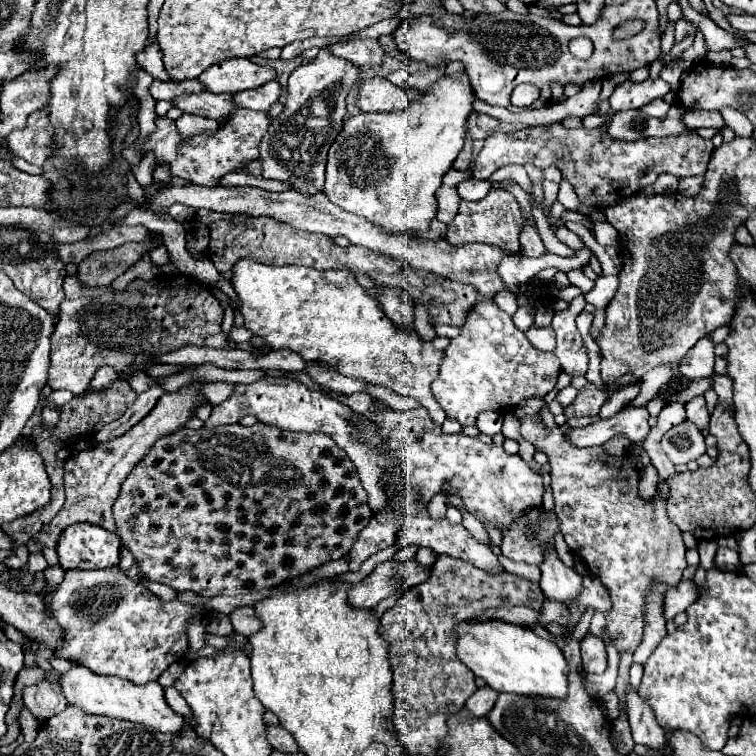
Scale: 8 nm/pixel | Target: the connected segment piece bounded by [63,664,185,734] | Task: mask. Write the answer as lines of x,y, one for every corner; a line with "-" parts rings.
77,664
67,674
63,674
63,694
69,704
81,706
87,714
101,714
101,716
109,716
109,718
117,718
117,720
145,724
159,732
179,734
185,724
183,718
179,714
175,714
169,708
169,704
165,702
165,692
159,686
159,682
149,682
149,684
137,686
137,684
117,678
117,676
93,674
89,668

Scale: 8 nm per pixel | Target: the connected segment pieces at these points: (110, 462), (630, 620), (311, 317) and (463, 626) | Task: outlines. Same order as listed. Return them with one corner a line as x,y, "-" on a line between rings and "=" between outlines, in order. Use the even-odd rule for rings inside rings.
195,384
189,388
181,388
177,392
165,392
159,402
155,404
155,408
137,424
133,426
133,430
125,432
121,438
109,440
101,446
91,446
87,450
81,450
77,454
71,454
65,460
63,466
63,480
65,480
65,504
63,508
57,512
57,516
45,526
41,528
41,532
27,544
29,552
41,552
45,546
55,548
57,540
61,536
61,532
77,522
91,522
97,524
109,532
115,532
115,518
111,514
111,506
115,504
117,496
119,496
119,488
125,480
125,476
133,470
133,466
149,452
149,448
165,434
175,432
177,428
181,428
193,414
193,410
201,404
203,396
201,396
201,386
203,384
=
521,416
519,422
521,436
549,458
555,514
569,550
585,560
589,572
593,576
599,576
599,580
603,582
603,586
611,596
611,610
605,616
611,644
617,648
619,654
625,652
633,654
643,634
643,598
647,594
647,586
653,580
665,582
667,586
675,586
681,580
683,570
687,568
681,530
677,530
677,526
673,526
673,522
669,522
667,516
667,492
669,492
667,484
661,482
659,486
661,496
655,496
651,502
645,502
639,498
637,492
639,470
631,464
629,456
609,456
601,446
591,448
573,446
559,426
549,430
543,424
543,420
539,420
539,416
=
239,260
233,268
233,288
241,300
241,314
245,328
267,342
271,350
291,350
307,362
321,362
335,368
339,374
357,378
369,384
381,384
401,396
419,400
429,410
433,422
443,424
445,412
431,394
431,382
439,374
443,350
433,348
431,340
423,340
415,330
405,332
397,328
381,310
379,302
371,298
357,282
351,270
315,270
307,266
265,266
253,260
=
501,620
487,622
461,622
457,634
459,660
497,692
525,694
525,696
553,696
563,698
567,694
569,666
555,642
539,638
529,628
505,624

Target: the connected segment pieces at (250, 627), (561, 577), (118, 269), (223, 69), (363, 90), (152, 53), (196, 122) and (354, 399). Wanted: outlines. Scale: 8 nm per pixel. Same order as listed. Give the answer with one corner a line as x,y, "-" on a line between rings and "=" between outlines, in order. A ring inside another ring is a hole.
237,608
231,616
233,628
237,634
249,638
249,634
255,634
257,630
261,630
261,620
255,616
253,608
=
549,546
549,550
545,550
545,558
539,564
541,568
541,590
547,598
559,600
559,602
571,602
577,598
577,594
581,592
581,576
573,570
567,568
553,546
=
149,232
143,242
127,242
123,246
117,246
115,250
95,252
79,264
77,270
79,280
89,286
107,286
117,276
125,274
127,268
139,262
145,252
151,252
161,244
163,244
163,236
=
227,58
225,62
217,62
217,66
211,66
209,70
197,76
197,80
201,80
203,86
215,94
221,92
233,94
257,88
273,78
275,78
273,68
257,66
249,58
=
375,76
359,82
359,96
355,106
361,112
393,112
407,106
407,96
399,86
=
157,40
147,42
145,50
137,52
137,66
145,72
149,72
153,76
153,80
161,80
161,82
171,82
171,76
167,74
165,66
163,66
163,54
161,48
157,44
=
183,114
181,118
175,120
175,124
177,124
179,132
181,132
185,138
193,136
193,134
199,132
199,130
217,130
217,126
219,126
219,124
213,122
211,118
201,118
201,116
195,116
195,114
=
327,392
327,396
333,398
333,400
337,400
337,402
341,402
341,404
345,404
347,408
351,408
353,412
359,412
359,414
367,412
367,408
371,408
371,400
373,400
373,396
369,396
369,394
365,394
365,392
361,392
361,394
355,392
355,394
351,394
351,396

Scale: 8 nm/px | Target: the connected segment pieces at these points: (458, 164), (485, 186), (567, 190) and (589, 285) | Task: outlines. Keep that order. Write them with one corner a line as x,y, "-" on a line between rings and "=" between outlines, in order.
467,136
467,142
465,142
463,152
461,152
461,154
455,158
455,162
453,162
453,168
455,168
455,170
459,170
459,172
467,172
469,156
471,156
471,142
473,142
473,138
471,138
471,136
=
469,178
469,180
463,180
459,182
457,186
459,190
459,196
463,200
469,200
469,202
479,202
481,198
485,198
485,194
489,194
489,182
487,180
475,180
475,178
=
561,180
561,188
559,188
559,198
557,198
567,210
583,210
583,212
587,212
587,214
591,214
591,212
595,212
595,208
591,208
591,206
583,206
581,202
579,202
579,198
577,198
577,194
575,194
575,188
567,182
567,180
=
575,269
566,273
570,283
579,287
583,293
589,292
595,285
595,282
589,279
582,270

